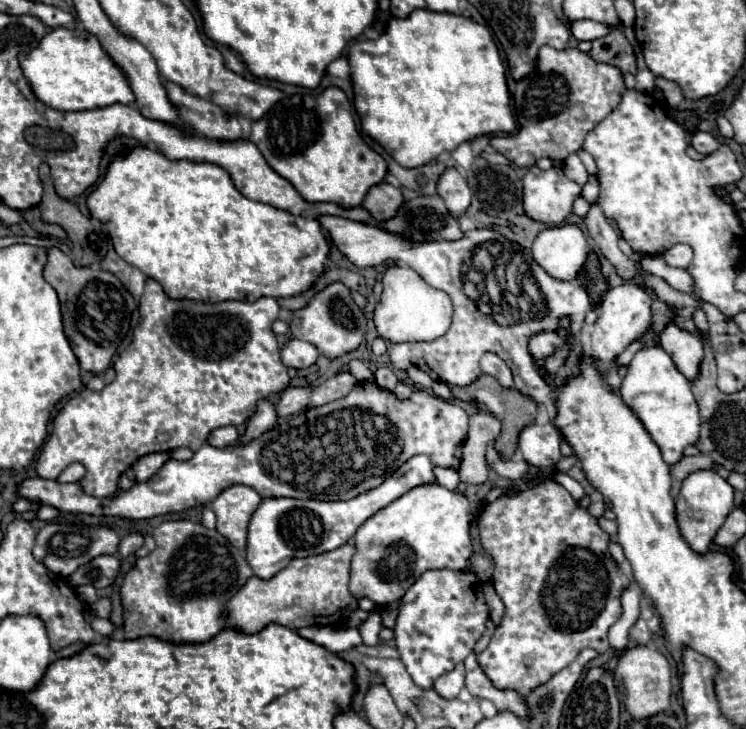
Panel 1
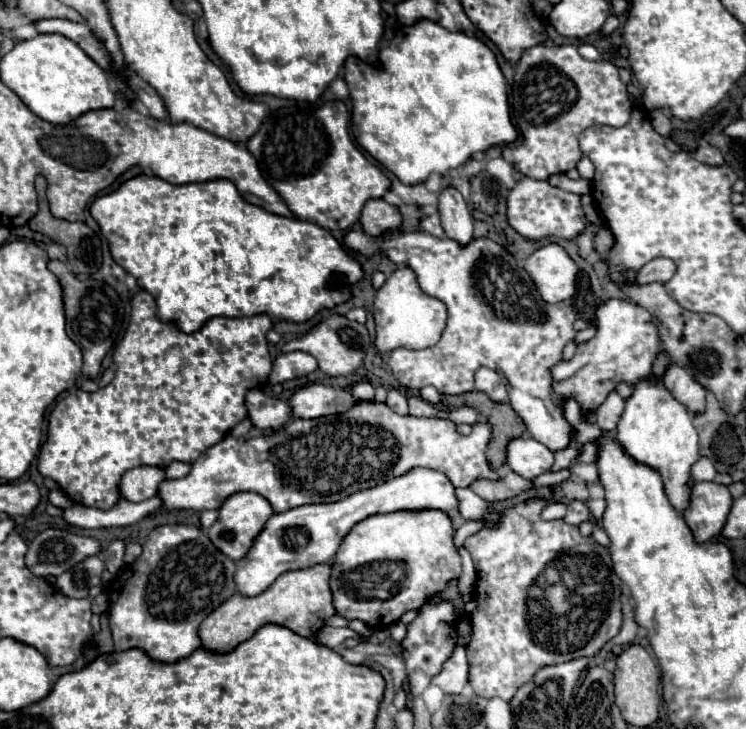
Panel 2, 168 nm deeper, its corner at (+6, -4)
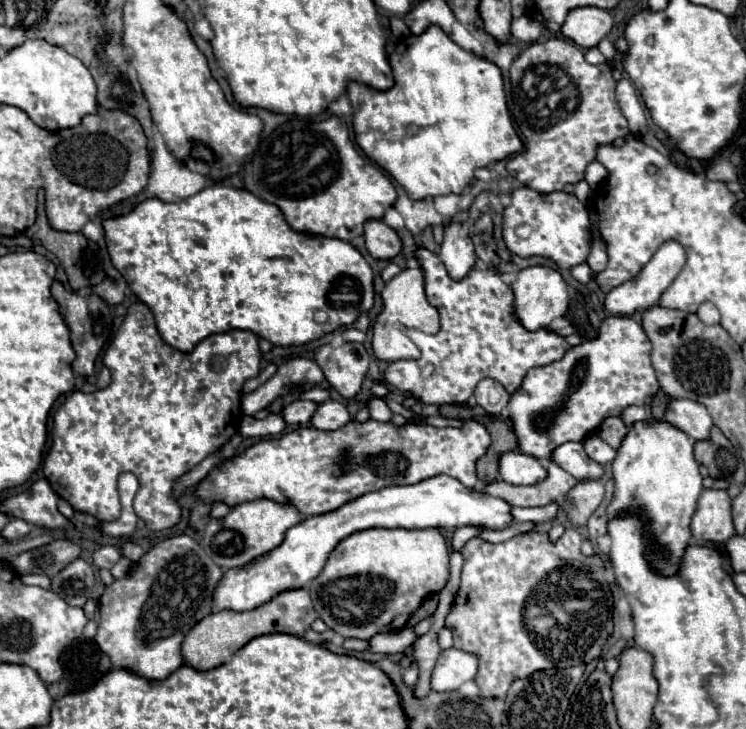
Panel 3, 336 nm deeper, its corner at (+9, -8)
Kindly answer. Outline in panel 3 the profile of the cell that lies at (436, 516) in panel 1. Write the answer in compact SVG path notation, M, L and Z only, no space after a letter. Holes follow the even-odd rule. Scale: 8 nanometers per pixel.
M367 529L367 531L357 531L355 535L349 535L347 539L343 539L343 543L339 543L339 547L335 547L335 551L331 551L331 559L327 561L327 567L323 567L323 571L319 573L319 577L315 577L309 583L309 591L315 603L315 609L319 611L319 617L327 623L329 629L333 629L335 633L339 633L341 637L357 637L357 639L369 639L375 633L389 633L389 631L399 631L405 627L405 623L409 621L409 617L413 615L413 611L421 605L421 601L431 595L431 593L439 593L449 579L449 549L447 543L443 539L443 535L439 533L439 529Z

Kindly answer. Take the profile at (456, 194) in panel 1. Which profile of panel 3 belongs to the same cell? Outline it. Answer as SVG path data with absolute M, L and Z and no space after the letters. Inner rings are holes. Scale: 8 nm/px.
M451 221L445 225L445 239L441 243L439 257L443 259L449 275L453 279L461 279L467 275L467 271L475 265L475 251L473 251L473 241L469 235L461 237L461 223Z

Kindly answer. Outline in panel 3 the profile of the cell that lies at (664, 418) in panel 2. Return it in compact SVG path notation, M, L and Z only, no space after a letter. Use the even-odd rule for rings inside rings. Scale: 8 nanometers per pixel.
M637 421L629 427L621 447L617 449L613 477L615 497L607 507L607 515L615 517L623 511L633 511L647 517L655 545L671 551L669 559L657 553L651 553L647 559L655 571L673 575L685 547L691 541L689 523L697 509L699 493L703 491L699 463L693 457L693 441L687 433L667 421Z

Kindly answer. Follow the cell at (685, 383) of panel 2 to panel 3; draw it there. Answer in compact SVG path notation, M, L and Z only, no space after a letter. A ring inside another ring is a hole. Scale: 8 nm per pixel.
M671 399L665 411L665 419L675 423L675 427L693 439L707 439L709 429L713 427L709 411L693 399Z

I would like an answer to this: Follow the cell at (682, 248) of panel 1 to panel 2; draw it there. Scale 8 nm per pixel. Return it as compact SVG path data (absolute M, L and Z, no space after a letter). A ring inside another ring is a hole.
M658 257L636 271L634 283L668 283L672 279L674 271L676 271L676 265L672 259Z

